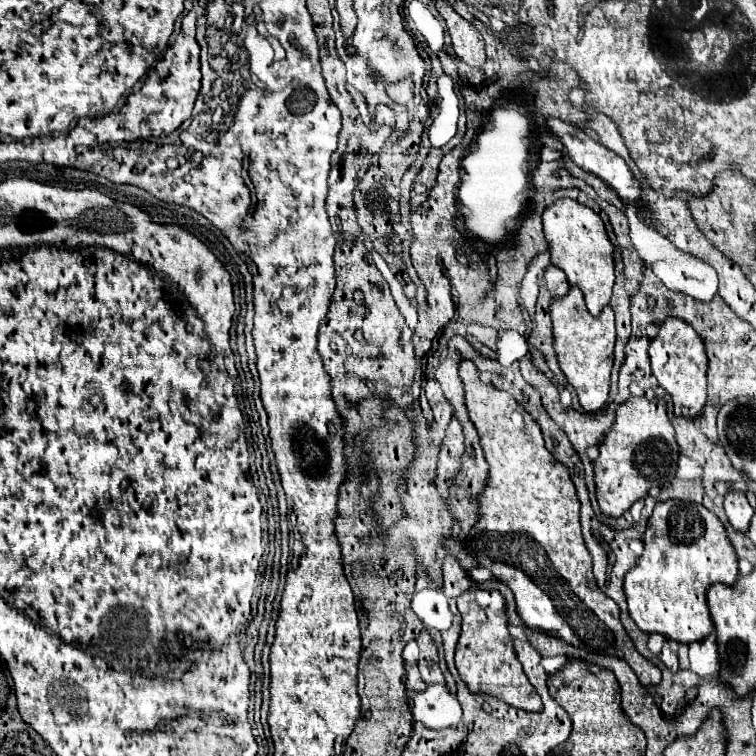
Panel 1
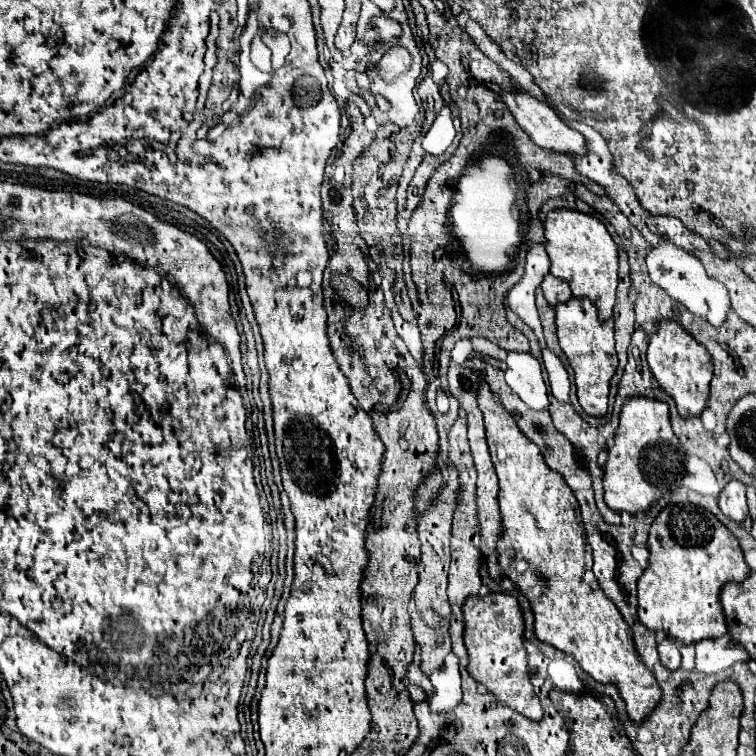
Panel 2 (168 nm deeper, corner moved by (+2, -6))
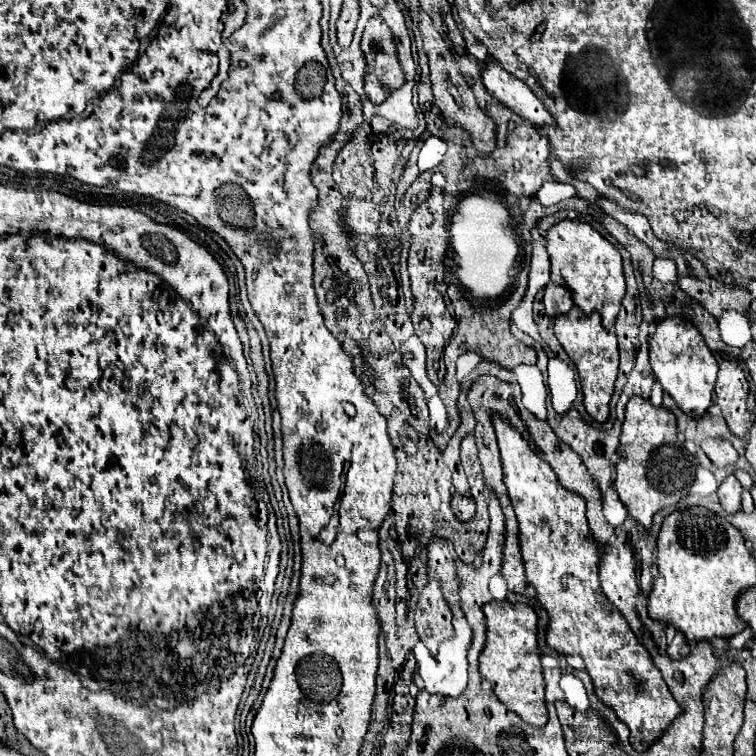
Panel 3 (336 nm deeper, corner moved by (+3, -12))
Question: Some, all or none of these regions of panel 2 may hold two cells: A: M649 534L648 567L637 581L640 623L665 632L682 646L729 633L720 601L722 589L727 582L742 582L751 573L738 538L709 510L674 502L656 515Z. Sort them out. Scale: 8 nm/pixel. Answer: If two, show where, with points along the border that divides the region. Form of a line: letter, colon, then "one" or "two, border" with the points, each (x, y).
A: one

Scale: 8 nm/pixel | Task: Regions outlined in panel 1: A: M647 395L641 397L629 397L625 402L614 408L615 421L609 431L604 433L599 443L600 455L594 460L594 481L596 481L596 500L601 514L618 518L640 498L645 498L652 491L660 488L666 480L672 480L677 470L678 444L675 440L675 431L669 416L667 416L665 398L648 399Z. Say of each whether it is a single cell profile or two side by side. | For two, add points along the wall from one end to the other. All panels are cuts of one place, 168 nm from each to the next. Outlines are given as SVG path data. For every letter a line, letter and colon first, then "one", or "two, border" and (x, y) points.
A: one

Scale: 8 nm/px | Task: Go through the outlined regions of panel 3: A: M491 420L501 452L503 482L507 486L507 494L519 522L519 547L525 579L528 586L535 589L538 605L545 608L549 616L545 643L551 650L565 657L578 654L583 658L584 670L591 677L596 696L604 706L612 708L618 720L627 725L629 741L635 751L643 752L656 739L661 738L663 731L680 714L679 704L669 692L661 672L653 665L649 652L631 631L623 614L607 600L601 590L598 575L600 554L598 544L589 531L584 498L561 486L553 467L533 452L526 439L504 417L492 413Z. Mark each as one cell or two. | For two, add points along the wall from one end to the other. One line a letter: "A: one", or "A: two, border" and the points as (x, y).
A: one

